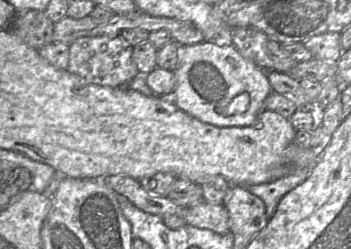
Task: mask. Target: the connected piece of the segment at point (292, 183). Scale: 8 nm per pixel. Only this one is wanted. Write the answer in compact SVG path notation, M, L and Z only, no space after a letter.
M288 168L288 172L271 182L251 185L247 189L265 204L268 220L273 216L282 197L301 184L311 169Z

